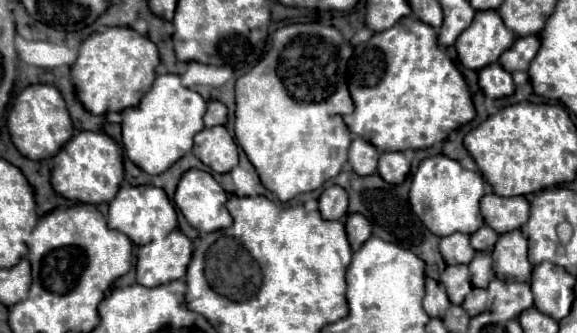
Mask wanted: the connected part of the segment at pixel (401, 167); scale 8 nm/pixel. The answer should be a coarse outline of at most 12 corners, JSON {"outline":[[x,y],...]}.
{"outline":[[383,152],[377,166],[389,184],[401,184],[409,174],[403,152]]}

